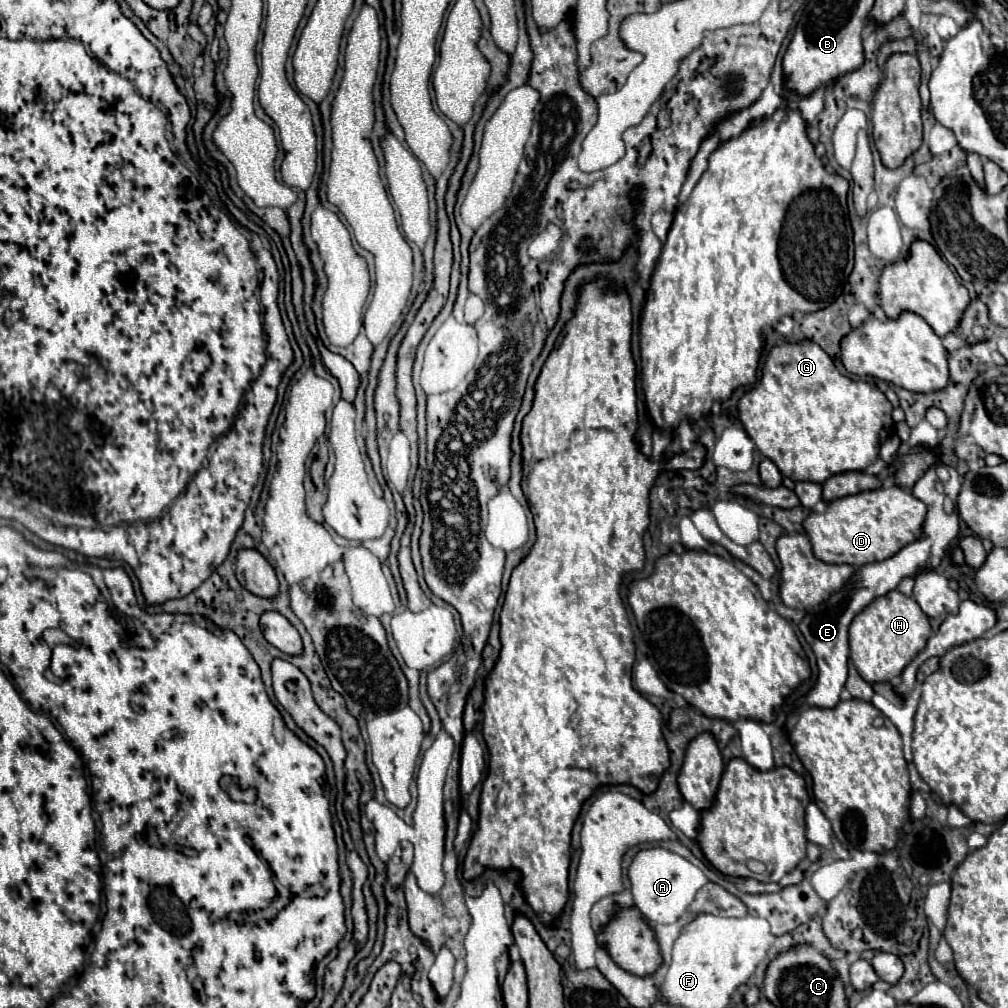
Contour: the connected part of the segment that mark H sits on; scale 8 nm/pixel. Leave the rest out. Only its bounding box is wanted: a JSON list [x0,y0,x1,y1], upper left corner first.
[850,589,930,683]

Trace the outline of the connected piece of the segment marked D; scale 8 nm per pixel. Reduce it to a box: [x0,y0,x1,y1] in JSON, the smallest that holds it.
[802,485,926,565]

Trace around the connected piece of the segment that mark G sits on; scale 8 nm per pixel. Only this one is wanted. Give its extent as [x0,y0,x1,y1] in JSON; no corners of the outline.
[738,339,894,483]

